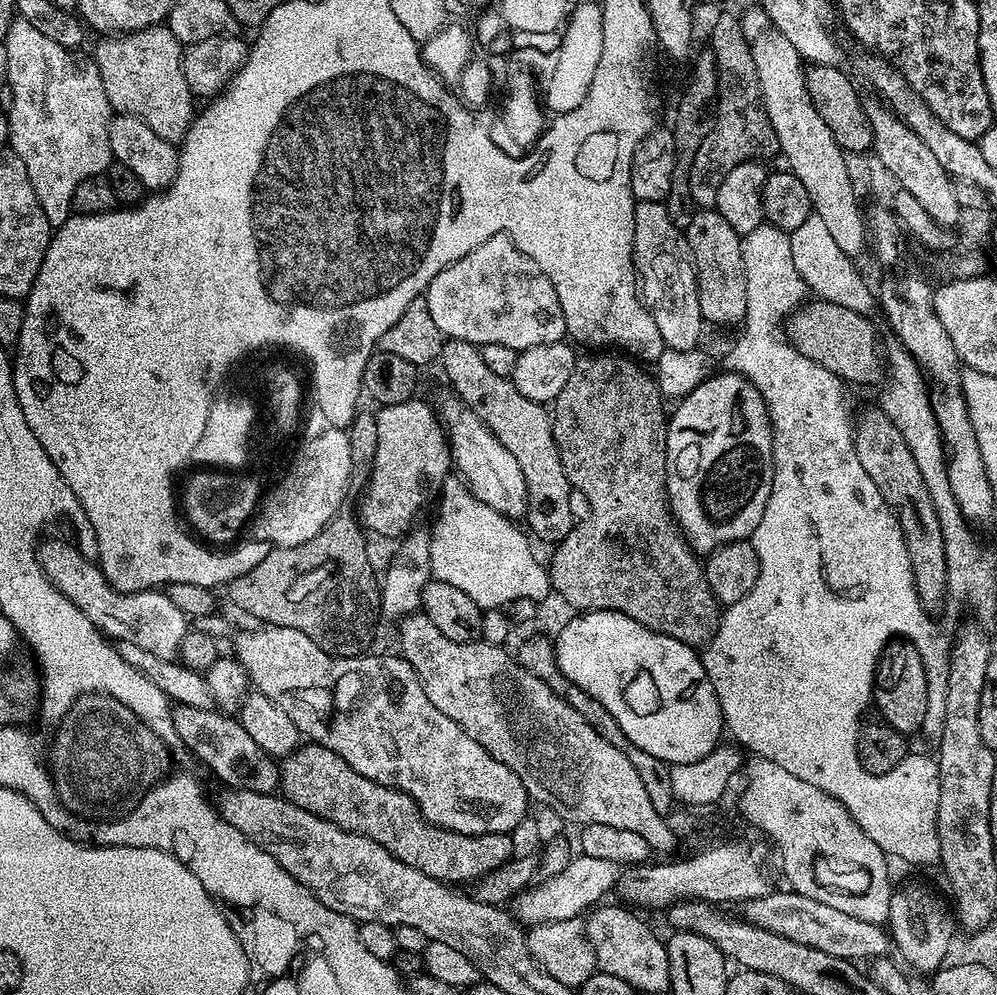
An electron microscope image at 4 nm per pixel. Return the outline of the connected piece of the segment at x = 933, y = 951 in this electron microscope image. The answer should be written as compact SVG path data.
M904 888L901 892L900 889L893 891L886 927L895 951L896 948L900 951L899 959L909 969L917 968L920 972L931 974L943 965L946 952L954 941L954 933L952 934L954 916L949 909L948 912L944 909L943 902L934 893L927 892L924 888Z

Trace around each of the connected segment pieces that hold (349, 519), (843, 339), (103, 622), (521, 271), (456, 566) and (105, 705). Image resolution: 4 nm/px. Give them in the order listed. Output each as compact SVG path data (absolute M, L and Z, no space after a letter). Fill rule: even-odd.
M338 514L310 542L289 548L273 547L246 574L230 585L232 600L256 622L273 628L302 630L310 642L332 656L362 656L369 651L372 635L378 620L378 580L372 577L372 564L368 561L368 544L364 541L365 529L355 515Z
M812 298L787 317L786 339L795 346L798 354L806 354L810 362L818 362L818 366L830 370L830 374L849 385L876 386L886 375L886 356L882 348L880 352L880 336L868 319L865 313L838 306L838 302Z
M45 539L38 548L40 568L48 575L48 581L56 587L96 628L113 641L134 642L142 650L150 650L158 658L176 660L180 654L182 638L190 631L189 617L178 609L164 590L147 592L119 592L104 577L99 563L80 553L71 539Z
M504 233L486 238L482 246L470 250L466 258L458 258L442 274L428 283L426 299L430 314L440 335L449 340L461 340L474 345L499 342L523 350L530 346L546 346L568 336L566 318L558 294L538 270L538 262L522 250Z
M448 475L440 490L440 513L436 516L436 528L431 529L430 566L433 577L450 582L450 586L458 586L458 590L462 590L462 594L470 597L482 610L503 609L514 602L514 598L530 598L537 602L546 598L550 593L548 569L536 561L528 545L529 537L523 531L520 533L507 516L486 506L486 502L477 498L459 475Z
M90 692L78 697L64 719L59 721L58 728L60 733L52 740L52 752L49 751L46 765L56 784L58 798L77 817L104 818L109 814L119 813L119 808L127 800L135 801L138 794L151 788L169 771L165 741L154 735L136 717L134 710L122 706L122 702L118 702L118 698L113 696Z

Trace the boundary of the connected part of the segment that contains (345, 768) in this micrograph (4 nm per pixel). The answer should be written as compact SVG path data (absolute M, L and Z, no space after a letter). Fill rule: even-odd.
M301 743L289 756L283 757L278 765L278 788L285 800L294 802L294 806L302 806L302 810L310 810L310 814L318 814L320 818L334 822L334 826L342 826L342 830L362 834L378 842L378 846L386 846L386 850L390 850L394 858L406 862L406 866L414 866L414 870L422 870L422 874L430 874L430 878L449 886L464 886L460 884L475 882L513 857L511 835L503 832L484 832L481 836L471 836L440 828L424 817L414 798L410 798L405 792L399 792L396 788L370 782L370 778L362 778L362 774L358 774L358 770L354 770L350 762L346 762L334 750L321 744Z

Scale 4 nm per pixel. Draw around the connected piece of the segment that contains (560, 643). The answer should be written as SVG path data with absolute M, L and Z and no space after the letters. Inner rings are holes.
M586 611L576 614L565 628L554 636L554 643L558 666L562 670L562 674L566 674L566 678L570 678L570 682L574 682L574 686L582 686L582 690L586 690L586 694L590 694L590 698L594 698L594 702L602 702L602 706L606 706L606 710L610 710L614 722L618 722L618 726L622 726L622 734L626 734L626 738L630 738L630 742L634 742L634 746L638 746L638 750L646 750L646 754L654 754L654 758L663 760L665 764L671 766L678 763L697 763L721 743L720 735L725 735L726 732L724 715L720 709L714 686L710 686L710 678L704 669L701 653L693 645L678 642L678 638L670 638L666 634L658 634L654 630L642 626L642 622L621 612Z

